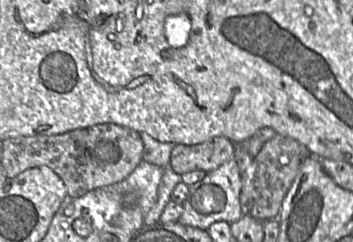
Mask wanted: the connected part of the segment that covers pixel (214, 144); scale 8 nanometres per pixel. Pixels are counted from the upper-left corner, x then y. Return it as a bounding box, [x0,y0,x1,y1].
[169,137,235,175]

